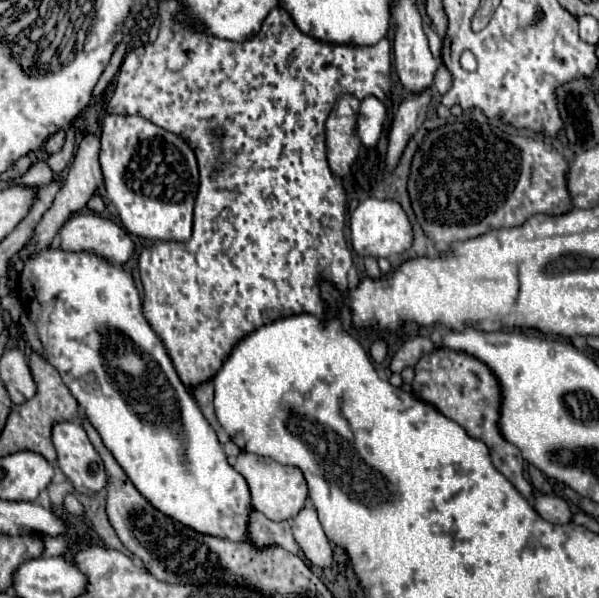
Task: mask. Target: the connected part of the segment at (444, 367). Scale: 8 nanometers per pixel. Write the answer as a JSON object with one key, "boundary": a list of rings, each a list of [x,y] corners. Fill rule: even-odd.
{"boundary":[[[436,348],[420,358],[420,362],[414,366],[416,376],[414,376],[414,394],[422,398],[424,402],[430,402],[436,406],[444,416],[456,420],[460,426],[466,428],[466,432],[490,448],[492,464],[514,484],[514,488],[524,496],[532,496],[532,486],[524,480],[522,468],[524,468],[524,458],[520,450],[510,444],[500,428],[498,428],[498,418],[500,418],[500,404],[502,404],[502,390],[500,382],[494,376],[494,372],[480,362],[478,358],[466,354],[466,352],[456,352],[450,348]]]}

